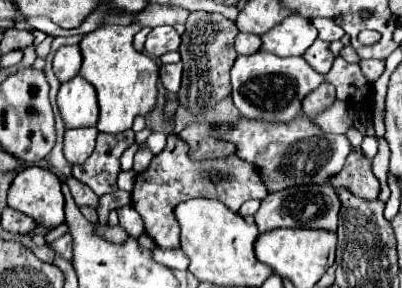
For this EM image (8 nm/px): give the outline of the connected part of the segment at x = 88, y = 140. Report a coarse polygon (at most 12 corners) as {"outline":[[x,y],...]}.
{"outline":[[97,127],[67,129],[63,153],[85,163],[95,149]]}

